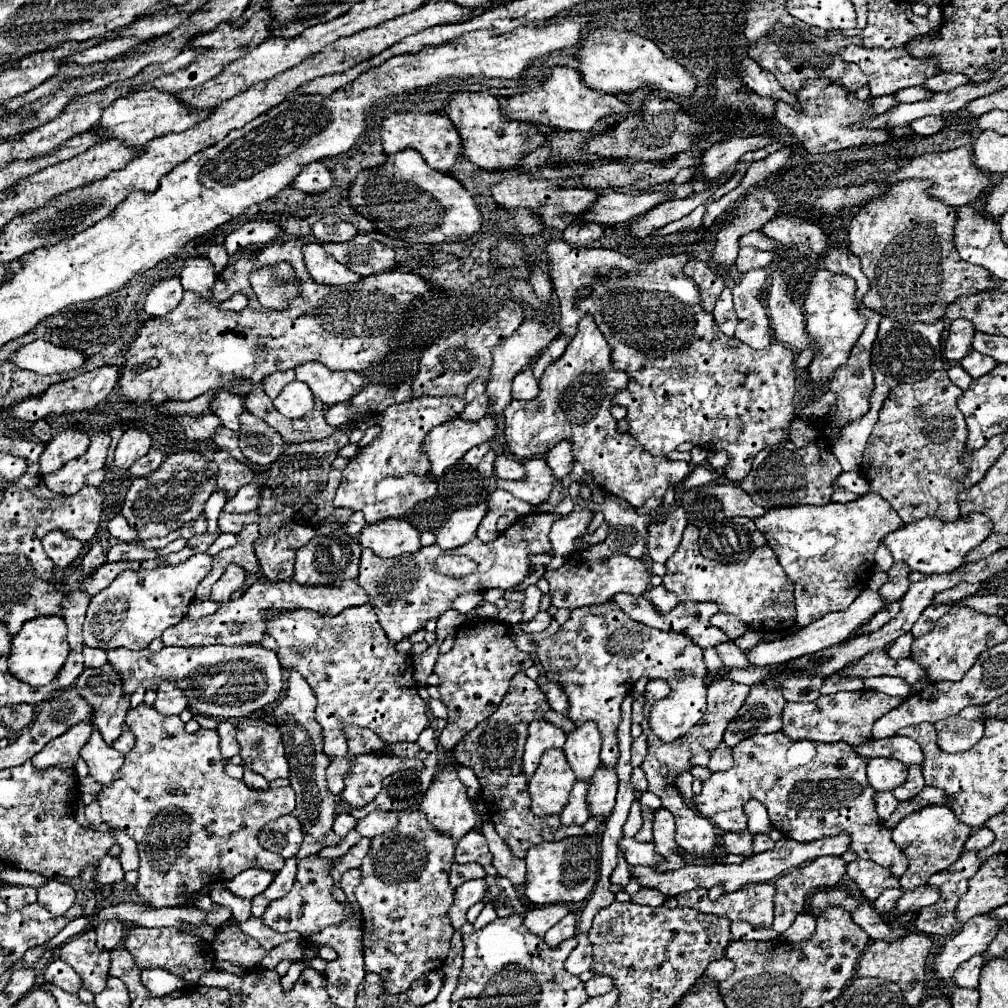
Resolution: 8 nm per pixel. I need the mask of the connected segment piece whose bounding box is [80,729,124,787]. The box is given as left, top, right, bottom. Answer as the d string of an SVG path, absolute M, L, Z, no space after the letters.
M98 729L92 731L92 737L82 747L80 757L86 761L86 765L90 769L90 775L94 779L98 779L104 787L110 785L114 773L124 763L124 755L120 751L116 751L114 747L104 745L104 739L100 737L100 731Z

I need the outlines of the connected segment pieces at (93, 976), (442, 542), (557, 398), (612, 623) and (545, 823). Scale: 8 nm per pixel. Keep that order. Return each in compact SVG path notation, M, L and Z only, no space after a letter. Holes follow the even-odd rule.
M92 929L76 935L66 945L62 945L58 951L58 957L68 965L72 965L72 969L80 975L82 985L90 993L96 995L106 987L110 953L98 949L96 935Z
M488 501L468 507L468 509L454 511L448 523L438 531L436 543L442 549L456 549L456 547L466 545L468 541L476 537L476 529L486 513L488 513Z
M592 315L582 317L578 323L578 331L572 343L566 347L564 355L556 359L552 365L548 365L548 369L544 371L544 377L540 379L540 395L532 401L512 399L512 403L504 409L504 435L506 435L508 451L518 461L544 457L560 441L570 441L572 459L578 461L584 467L584 471L594 477L596 485L602 491L626 499L632 507L642 507L648 497L664 497L670 485L676 487L678 483L682 483L690 475L690 465L686 461L668 461L666 457L656 457L648 453L630 433L618 431L618 421L612 417L610 407L612 407L614 393L620 389L626 389L628 373L612 367L610 353L612 353L612 347L600 333Z
M616 601L572 609L570 619L560 627L560 631L536 645L536 655L546 679L558 683L568 697L566 717L570 717L574 725L582 725L584 721L598 723L598 731L602 735L602 763L606 767L614 767L618 761L616 727L620 723L620 703L642 675L668 681L672 685L672 693L668 695L672 711L676 709L680 715L684 715L684 721L668 721L668 727L658 729L660 739L676 741L692 725L696 725L696 721L700 721L706 711L706 665L702 649L692 645L688 637L680 633L666 633L632 621L622 613ZM570 645L578 653L578 663L572 671Z
M522 671L512 677L510 689L504 695L498 709L492 717L484 719L468 737L464 737L454 753L458 761L470 769L474 769L486 803L490 805L490 817L496 825L496 833L510 845L512 853L520 859L526 857L526 851L536 843L544 841L562 841L570 835L586 835L582 827L564 827L558 815L544 815L538 817L530 813L530 795L528 795L528 781L522 779L522 753L526 743L526 729L534 719L544 719L544 713L550 709L544 693L538 689L536 681L528 679ZM506 799L506 801L496 801ZM498 809L498 811L494 811Z

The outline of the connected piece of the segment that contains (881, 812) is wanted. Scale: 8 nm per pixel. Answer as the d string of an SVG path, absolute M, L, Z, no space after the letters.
M878 791L874 797L874 805L876 805L876 813L880 819L886 819L892 815L892 811L898 805L898 799L892 795L892 791Z

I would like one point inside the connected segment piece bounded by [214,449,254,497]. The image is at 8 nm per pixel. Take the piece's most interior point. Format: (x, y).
(232, 474)

